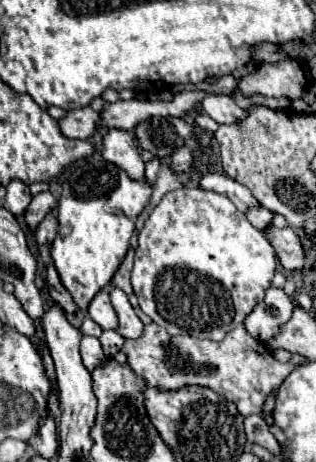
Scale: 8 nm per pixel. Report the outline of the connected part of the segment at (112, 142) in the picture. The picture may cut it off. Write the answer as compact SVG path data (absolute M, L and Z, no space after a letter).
M107 130L103 136L103 158L115 166L121 166L131 178L143 178L145 174L145 164L139 156L135 138L127 130Z

